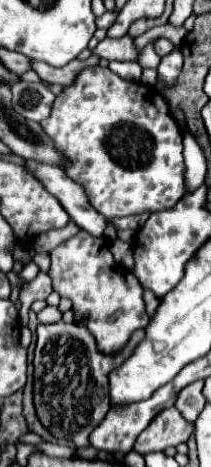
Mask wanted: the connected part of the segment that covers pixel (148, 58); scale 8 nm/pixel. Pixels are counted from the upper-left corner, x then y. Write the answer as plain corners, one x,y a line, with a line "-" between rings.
147,46
141,50
141,56
139,56
141,68
153,68
153,70
157,70
159,62
161,62
161,58
153,50
147,50

